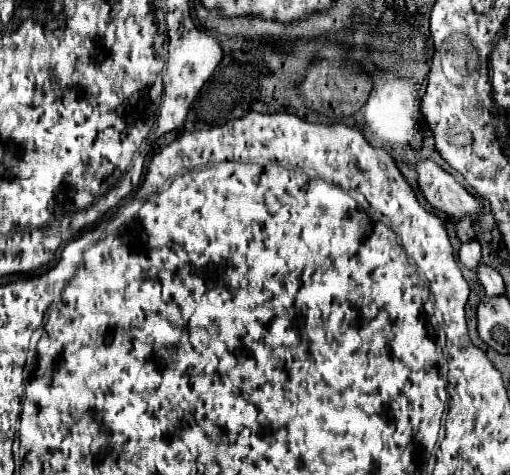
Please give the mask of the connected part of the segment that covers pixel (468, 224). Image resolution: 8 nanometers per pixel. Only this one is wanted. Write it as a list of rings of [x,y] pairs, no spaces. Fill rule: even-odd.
[[[462,217],[458,221],[458,237],[462,243],[468,243],[470,239],[476,239],[476,231],[474,231],[474,221],[470,217]]]

